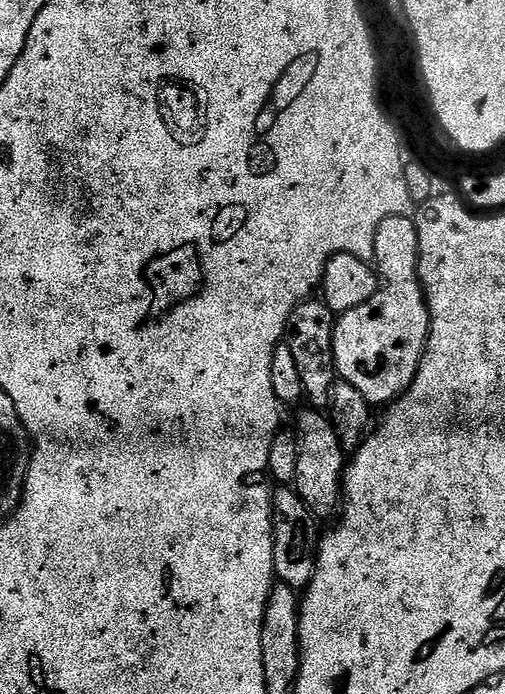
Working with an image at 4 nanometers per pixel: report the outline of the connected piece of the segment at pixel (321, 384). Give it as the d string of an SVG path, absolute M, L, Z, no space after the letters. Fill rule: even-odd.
M313 298L302 301L286 322L282 342L294 357L298 375L302 378L304 400L312 403L309 405L316 410L327 409L332 387L338 379L334 362L334 326L337 319L337 313L326 306L323 298Z

